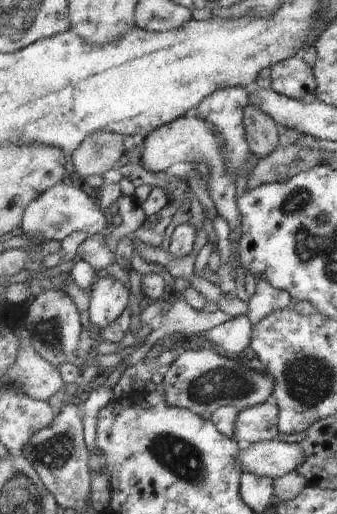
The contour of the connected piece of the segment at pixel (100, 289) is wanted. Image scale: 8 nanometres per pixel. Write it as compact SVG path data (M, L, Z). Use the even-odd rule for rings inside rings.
M100 273L90 296L90 321L94 331L109 329L130 305L129 286Z

